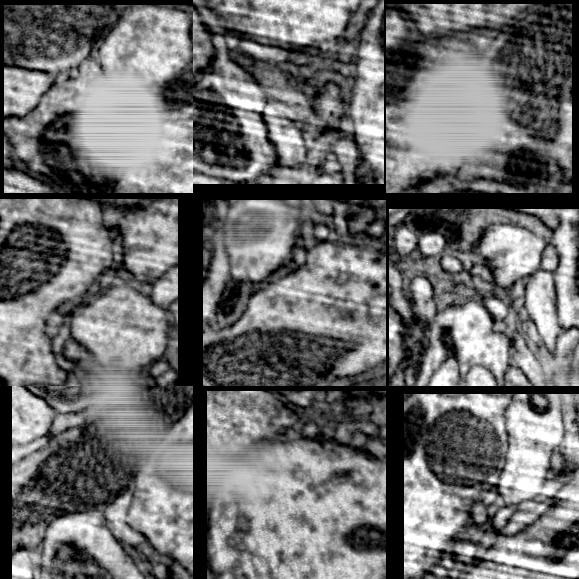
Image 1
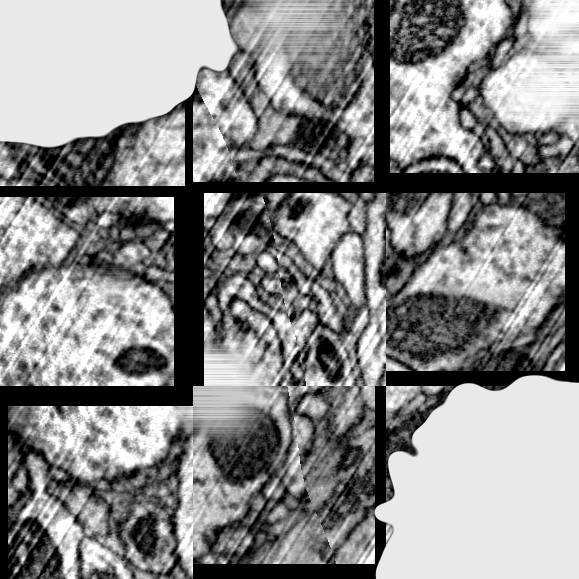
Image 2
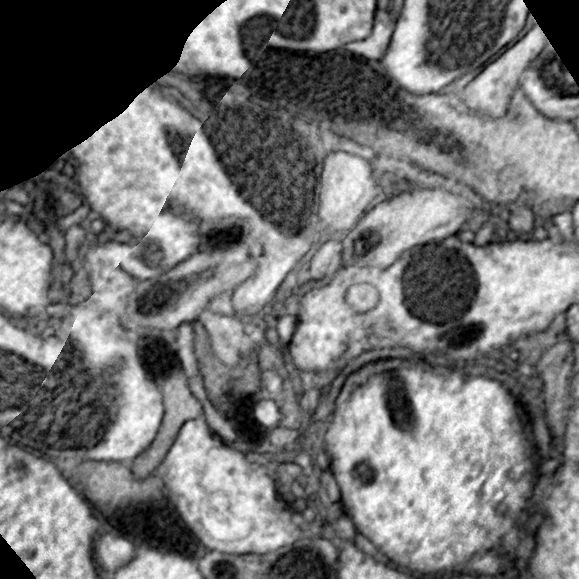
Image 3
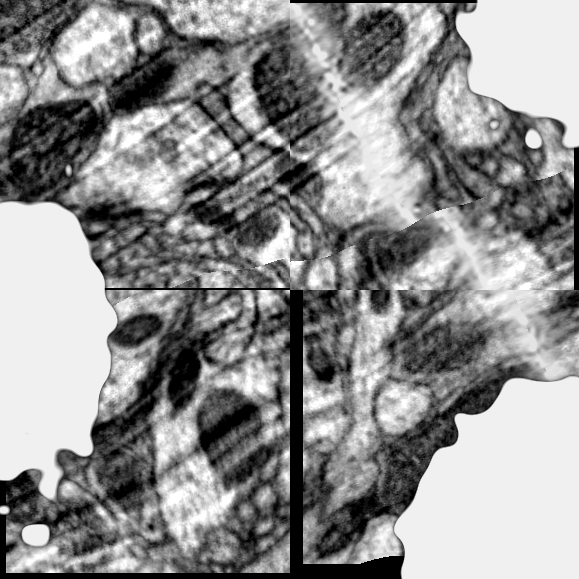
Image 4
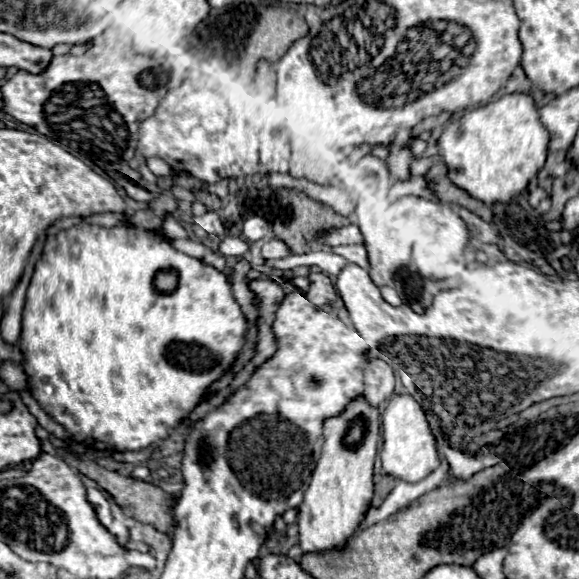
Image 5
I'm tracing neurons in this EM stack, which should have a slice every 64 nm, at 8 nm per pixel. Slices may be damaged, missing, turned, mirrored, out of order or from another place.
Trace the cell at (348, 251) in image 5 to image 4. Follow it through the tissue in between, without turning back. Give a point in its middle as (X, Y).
(305, 243)

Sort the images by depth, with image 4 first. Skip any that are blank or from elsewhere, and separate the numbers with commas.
4, 2, 1, 3, 5

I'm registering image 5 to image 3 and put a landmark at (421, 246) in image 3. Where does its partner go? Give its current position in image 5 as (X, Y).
(311, 468)

